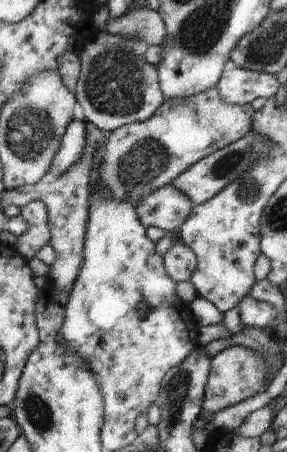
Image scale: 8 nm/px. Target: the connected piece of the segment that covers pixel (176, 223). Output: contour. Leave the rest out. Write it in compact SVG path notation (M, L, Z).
M165 186L143 197L134 209L146 229L155 227L174 233L181 228L195 206L179 189Z

